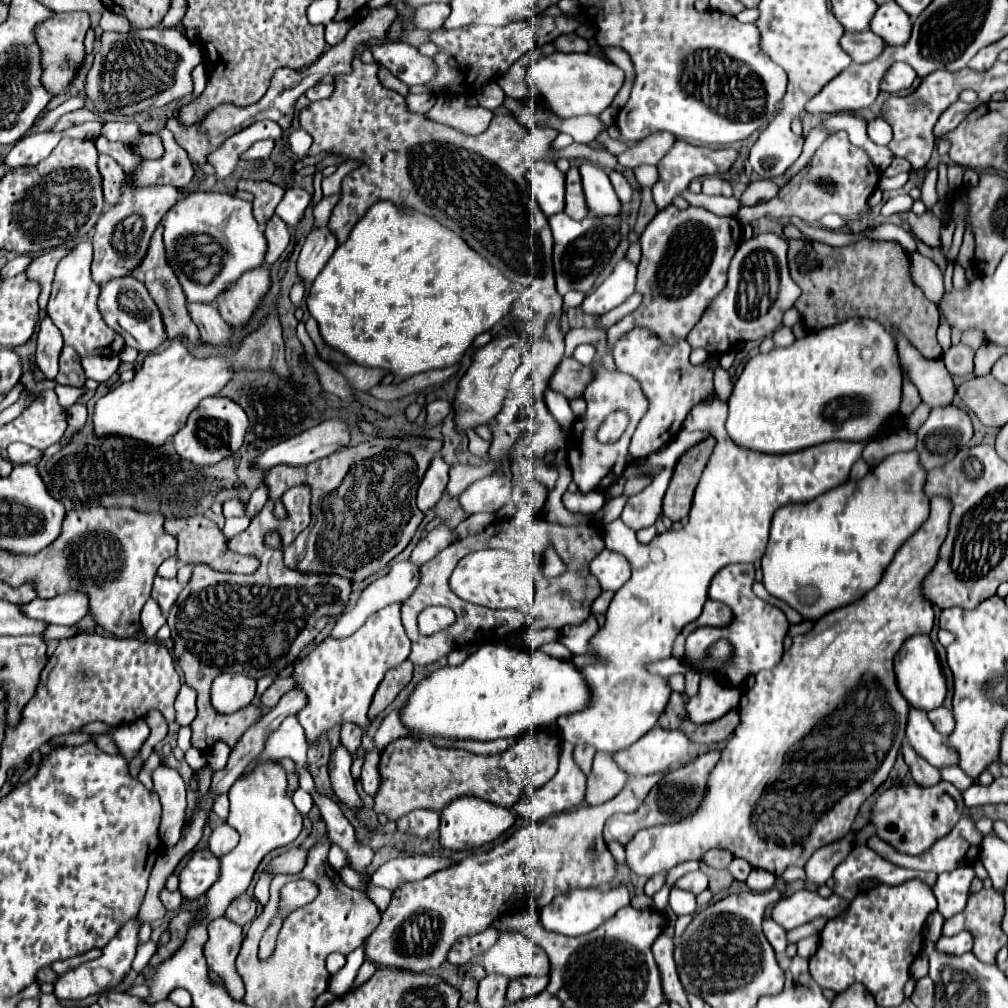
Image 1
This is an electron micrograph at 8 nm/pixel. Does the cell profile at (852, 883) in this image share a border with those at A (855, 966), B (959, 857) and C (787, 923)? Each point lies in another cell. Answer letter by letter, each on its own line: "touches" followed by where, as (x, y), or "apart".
A: touches (908, 880)
B: touches (897, 864)
C: touches (841, 896)

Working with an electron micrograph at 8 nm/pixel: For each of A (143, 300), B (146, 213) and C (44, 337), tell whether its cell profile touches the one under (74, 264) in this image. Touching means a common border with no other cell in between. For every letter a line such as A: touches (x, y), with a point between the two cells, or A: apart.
A: touches (104, 320)
B: touches (91, 263)
C: touches (56, 328)

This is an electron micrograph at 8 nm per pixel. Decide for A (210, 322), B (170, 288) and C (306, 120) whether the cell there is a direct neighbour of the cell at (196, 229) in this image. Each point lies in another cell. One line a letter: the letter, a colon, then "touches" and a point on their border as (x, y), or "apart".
A: touches (201, 302)
B: touches (170, 266)
C: apart

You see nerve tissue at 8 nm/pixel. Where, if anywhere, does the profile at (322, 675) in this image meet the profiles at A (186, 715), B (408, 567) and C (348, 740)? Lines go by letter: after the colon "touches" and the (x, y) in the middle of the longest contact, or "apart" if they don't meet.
A: apart
B: touches (364, 622)
C: touches (355, 723)

